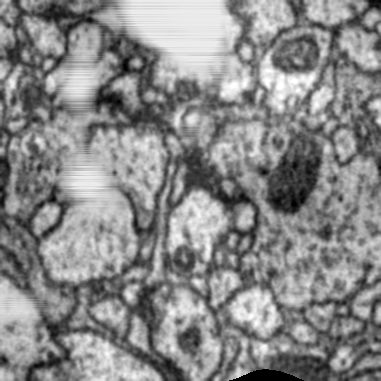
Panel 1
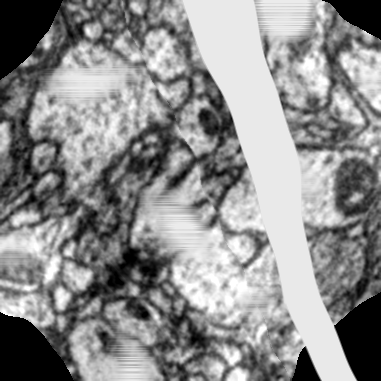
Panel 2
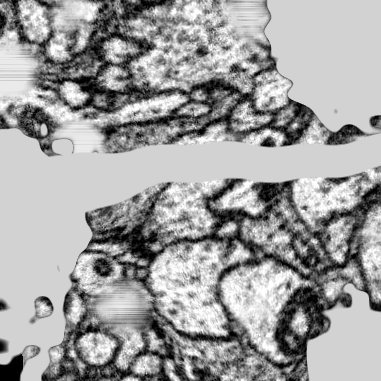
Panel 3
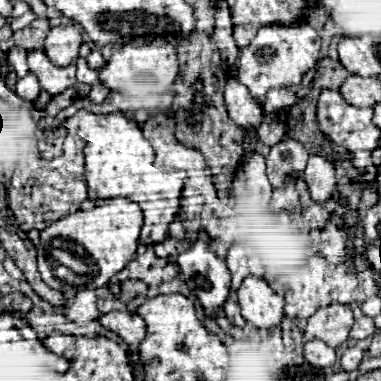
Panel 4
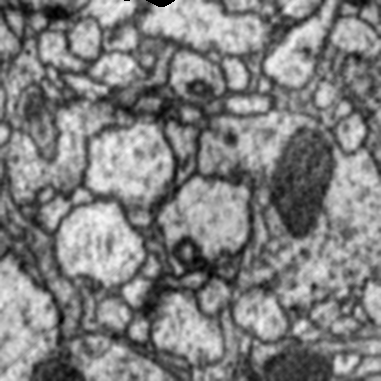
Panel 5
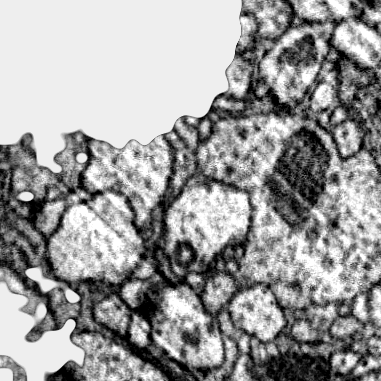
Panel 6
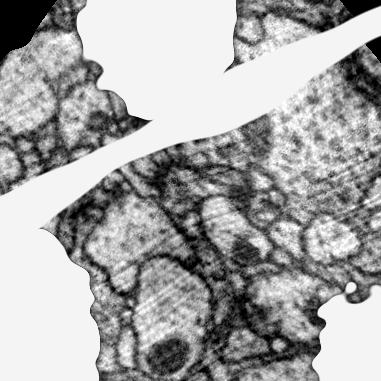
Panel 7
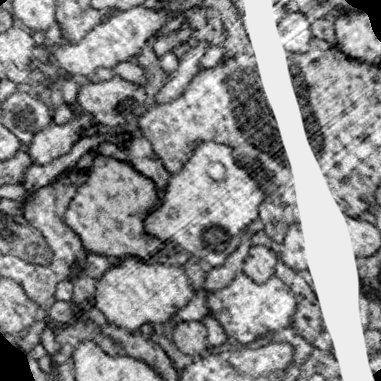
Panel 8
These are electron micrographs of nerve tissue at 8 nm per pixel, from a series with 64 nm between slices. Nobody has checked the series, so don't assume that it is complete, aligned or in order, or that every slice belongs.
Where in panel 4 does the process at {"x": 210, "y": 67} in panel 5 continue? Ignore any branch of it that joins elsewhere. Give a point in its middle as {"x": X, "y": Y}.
{"x": 137, "y": 70}

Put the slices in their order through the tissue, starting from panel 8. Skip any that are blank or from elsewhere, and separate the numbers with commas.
8, 5, 6, 1, 7, 2, 3, 4

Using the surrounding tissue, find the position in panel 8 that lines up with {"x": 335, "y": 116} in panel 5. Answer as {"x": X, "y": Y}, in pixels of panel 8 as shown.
{"x": 245, "y": 45}

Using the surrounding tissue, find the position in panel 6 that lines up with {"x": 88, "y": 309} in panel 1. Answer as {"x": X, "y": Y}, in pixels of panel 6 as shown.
{"x": 88, "y": 309}

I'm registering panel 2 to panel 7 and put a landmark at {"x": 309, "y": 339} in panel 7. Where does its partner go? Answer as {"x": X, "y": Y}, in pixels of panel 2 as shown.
{"x": 316, "y": 48}

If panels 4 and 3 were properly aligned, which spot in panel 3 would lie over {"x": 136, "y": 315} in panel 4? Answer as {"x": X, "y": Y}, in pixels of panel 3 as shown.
{"x": 326, "y": 232}

